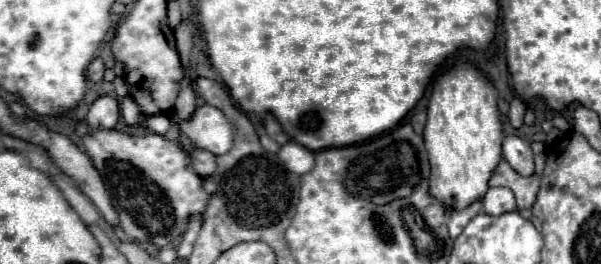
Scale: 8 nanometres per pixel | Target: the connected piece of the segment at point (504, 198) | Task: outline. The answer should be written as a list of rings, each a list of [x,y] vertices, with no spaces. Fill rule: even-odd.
[[[490,188],[482,198],[482,206],[484,206],[484,212],[492,216],[500,216],[516,210],[514,194],[510,188]]]

